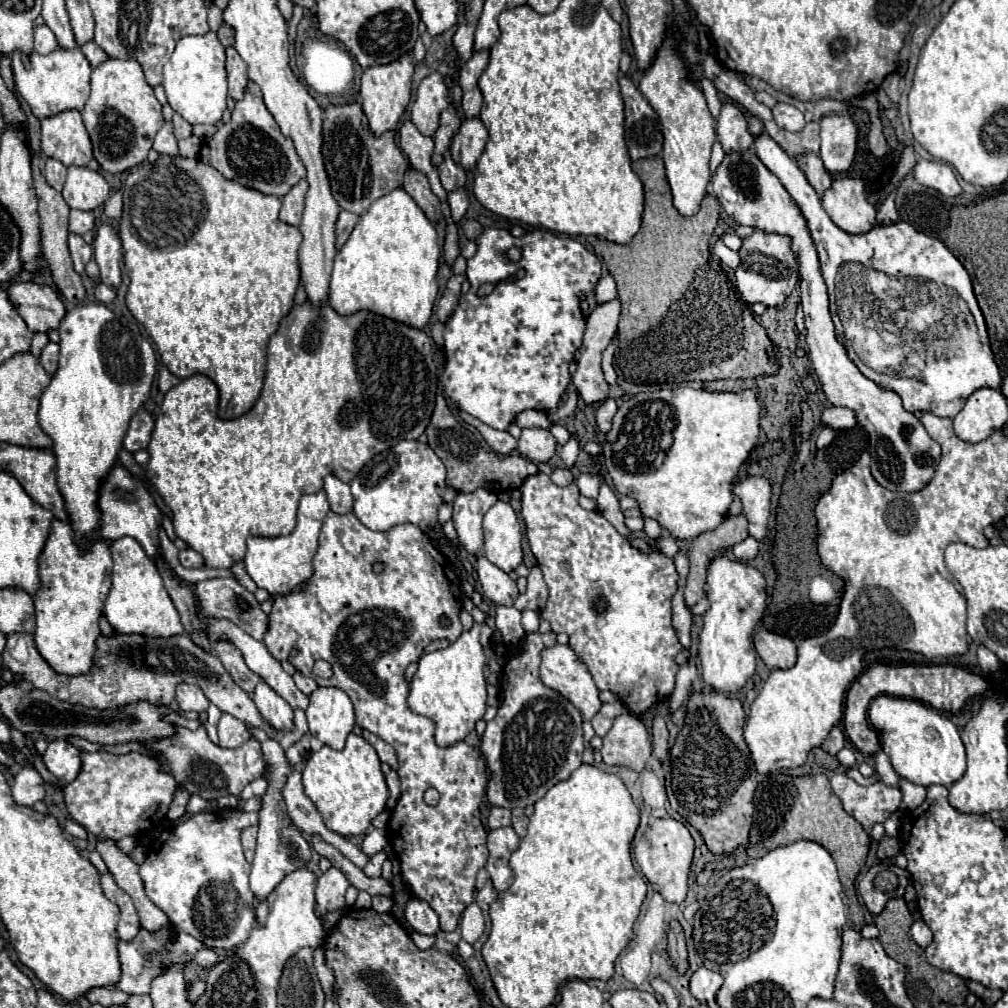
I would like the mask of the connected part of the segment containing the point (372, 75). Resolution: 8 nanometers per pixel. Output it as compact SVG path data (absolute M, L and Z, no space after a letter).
M408 51L388 65L372 65L364 71L362 87L360 87L360 103L374 135L396 129L402 113L406 111L406 105L410 103L410 93L412 93L412 85L410 85L410 79L412 79L410 75L414 75L412 59L414 59L414 53Z

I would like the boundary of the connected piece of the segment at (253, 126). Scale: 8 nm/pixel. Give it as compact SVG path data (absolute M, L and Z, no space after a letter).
M248 81L244 99L238 101L232 111L232 121L222 125L210 139L202 143L198 157L206 165L218 169L226 179L242 181L242 185L250 185L276 197L288 193L306 175L302 159L298 157L292 141L282 135L278 123L266 109L262 91L254 81Z

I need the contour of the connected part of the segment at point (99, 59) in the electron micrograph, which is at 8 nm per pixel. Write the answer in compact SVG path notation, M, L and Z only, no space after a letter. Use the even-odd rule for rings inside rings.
M88 41L86 45L82 45L82 51L86 53L86 57L88 57L88 61L90 61L92 67L98 67L100 63L104 63L108 59L108 55L104 53L104 49L98 47L94 41Z

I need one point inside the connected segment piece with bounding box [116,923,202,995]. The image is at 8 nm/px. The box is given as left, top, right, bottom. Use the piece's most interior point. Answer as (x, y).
(143, 958)

